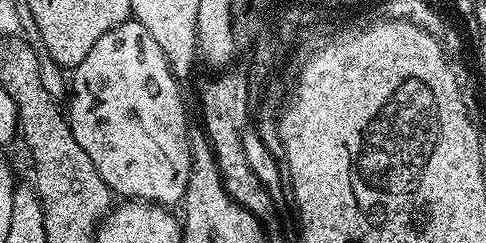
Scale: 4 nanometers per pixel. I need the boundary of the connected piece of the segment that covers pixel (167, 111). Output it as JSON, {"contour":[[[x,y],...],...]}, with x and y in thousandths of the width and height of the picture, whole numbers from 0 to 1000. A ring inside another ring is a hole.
{"contour":[[[278,82],[255,91],[220,132],[212,132],[212,148],[204,148],[204,165],[195,165],[195,189],[187,198],[187,214],[179,214],[179,230],[171,230],[171,247],[154,276],[148,305],[146,387],[150,370],[150,407],[142,420],[142,453],[138,436],[142,523],[154,560],[154,576],[163,576],[163,609],[171,609],[171,626],[179,626],[179,642],[187,642],[187,675],[195,675],[204,724],[212,724],[212,741],[222,757],[226,786],[235,802],[251,798],[247,811],[257,823],[288,823],[342,856],[362,852],[362,831],[366,844],[379,819],[385,741],[389,737],[389,556],[393,543],[385,527],[381,494],[381,420],[372,407],[374,358],[360,309],[348,292],[344,230],[335,230],[335,198],[327,198],[327,181],[319,181],[311,132],[302,132],[302,115],[294,115],[294,99],[286,99]]]}

